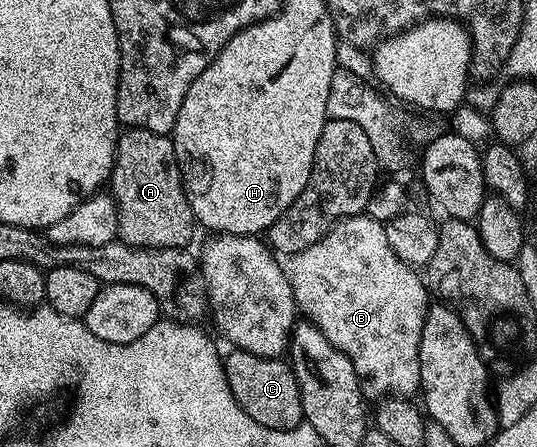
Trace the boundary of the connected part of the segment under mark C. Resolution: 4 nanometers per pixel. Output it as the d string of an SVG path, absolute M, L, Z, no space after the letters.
M234 349L224 357L228 387L240 403L242 410L256 423L273 429L291 429L303 424L300 387L296 383L293 368L285 360L276 357L257 357L243 349Z

